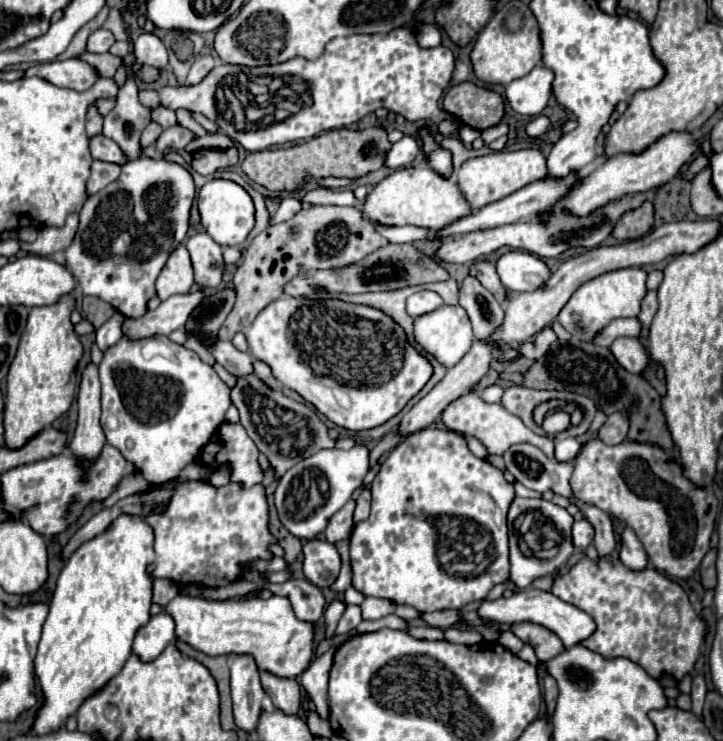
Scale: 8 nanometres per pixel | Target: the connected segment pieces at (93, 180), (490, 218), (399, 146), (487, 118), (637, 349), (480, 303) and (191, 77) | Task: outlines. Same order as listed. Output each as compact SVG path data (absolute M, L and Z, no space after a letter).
M94 161L92 163L92 175L88 179L88 195L98 193L102 187L118 179L120 175L120 165L116 163L106 163L106 161Z
M568 175L568 177L564 177L564 179L546 177L546 179L540 179L538 183L530 183L530 185L526 185L526 187L522 187L522 189L510 193L508 197L504 197L504 199L500 199L500 201L494 201L494 203L490 203L490 205L486 205L486 207L482 207L482 209L478 209L478 211L472 211L472 213L466 215L466 217L456 219L454 223L450 223L450 225L446 225L446 227L442 227L442 229L436 229L434 235L432 235L432 239L444 241L444 239L460 237L460 235L466 235L466 233L472 233L472 231L478 231L478 229L484 231L484 229L494 229L494 227L502 227L502 225L508 225L508 223L526 221L526 219L530 219L532 215L536 215L536 213L544 211L546 207L554 205L560 197L564 197L564 195L570 191L574 179L576 179L576 175Z
M404 135L398 143L394 143L392 145L392 149L388 151L388 155L386 155L386 167L390 167L390 169L398 169L398 167L406 167L406 165L410 165L416 157L418 157L418 139L414 139L414 137L408 137L408 135Z
M456 85L444 97L444 109L472 129L498 125L504 115L504 101L498 93L476 85Z
M622 337L622 339L616 339L612 343L612 353L614 357L618 359L618 363L630 371L630 373L636 373L636 375L642 375L648 367L654 367L656 371L656 377L660 381L664 381L664 367L660 363L652 363L650 359L650 353L648 349L644 347L644 343L636 337Z
M466 277L460 295L458 305L468 313L474 339L478 341L490 341L494 331L500 329L504 321L504 309L502 305L482 287L482 283L476 277Z
M206 55L206 57L198 57L198 59L194 61L190 73L188 73L188 81L186 81L186 85L196 85L196 83L200 83L200 81L214 69L214 65L216 65L216 61L214 61L210 55Z

